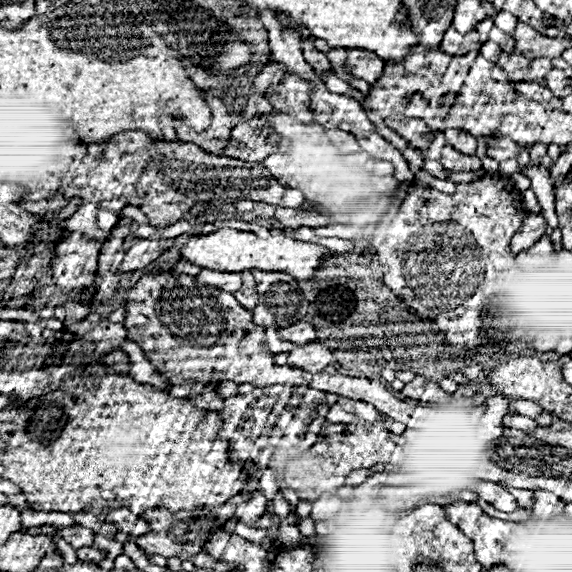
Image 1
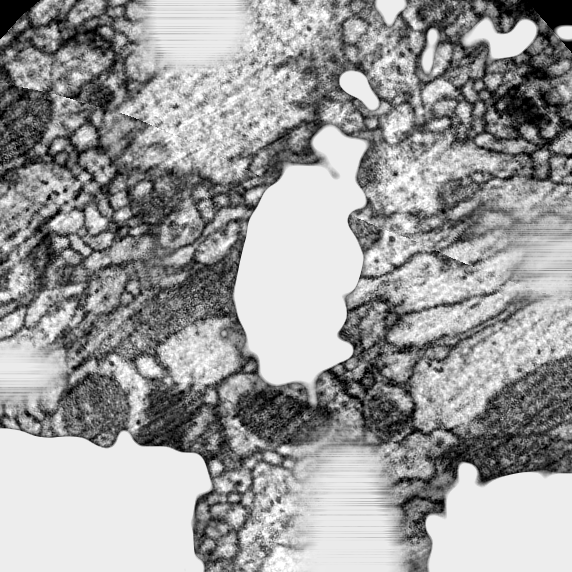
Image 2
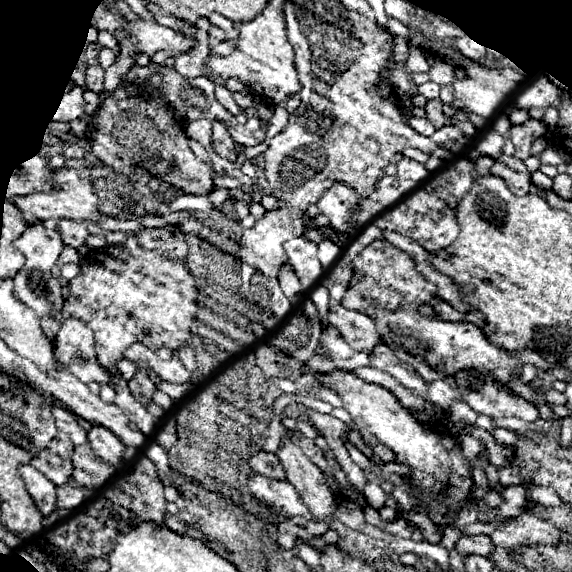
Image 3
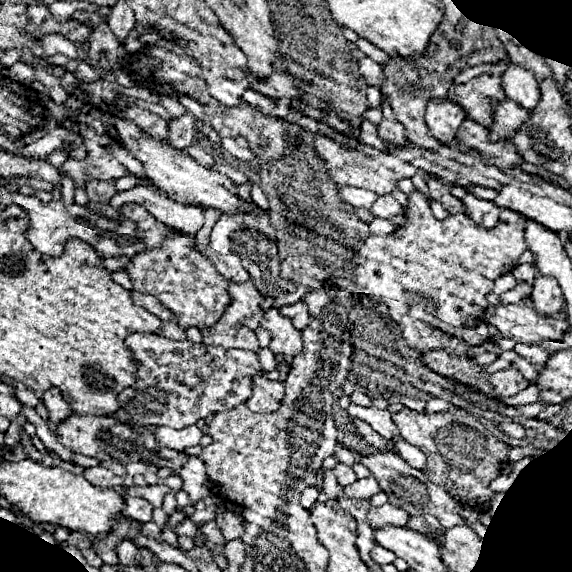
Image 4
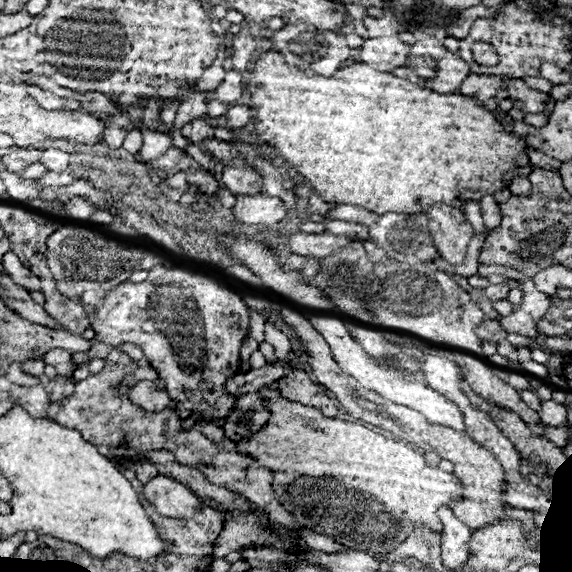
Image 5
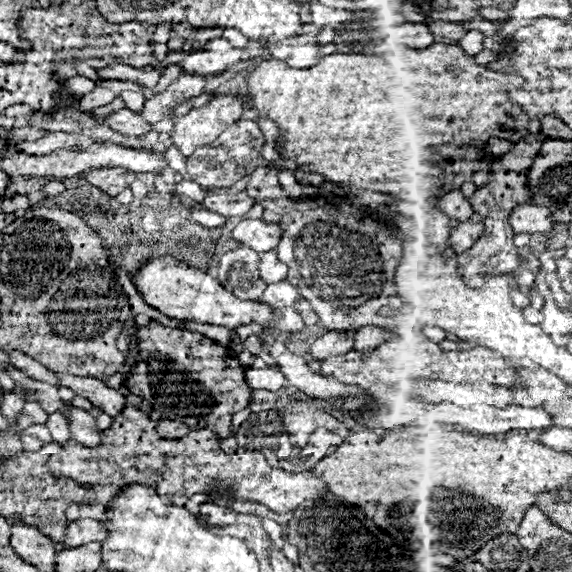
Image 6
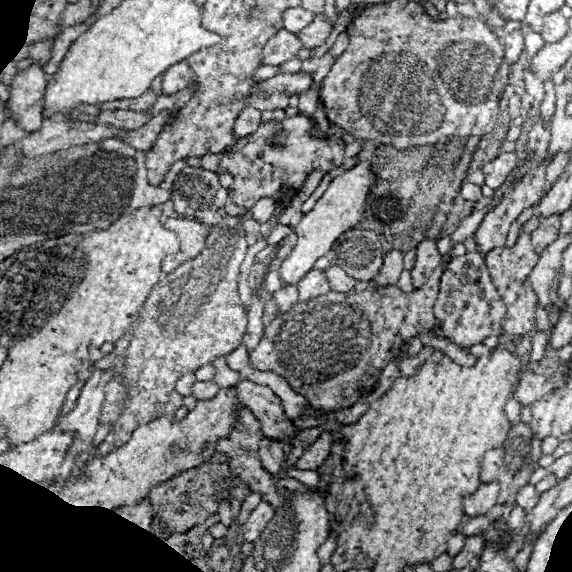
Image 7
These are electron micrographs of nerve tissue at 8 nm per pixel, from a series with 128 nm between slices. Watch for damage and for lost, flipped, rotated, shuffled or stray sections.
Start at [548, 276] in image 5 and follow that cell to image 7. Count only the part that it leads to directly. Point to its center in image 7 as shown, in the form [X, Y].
[254, 527]

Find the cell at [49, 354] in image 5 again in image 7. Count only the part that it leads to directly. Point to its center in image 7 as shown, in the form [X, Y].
[286, 45]

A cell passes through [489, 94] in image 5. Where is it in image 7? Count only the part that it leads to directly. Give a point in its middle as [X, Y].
[481, 502]

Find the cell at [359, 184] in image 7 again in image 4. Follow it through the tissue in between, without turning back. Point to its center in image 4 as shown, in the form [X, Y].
[173, 171]

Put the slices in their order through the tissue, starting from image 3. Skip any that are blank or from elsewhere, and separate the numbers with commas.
3, 4, 1, 7, 6, 2, 5

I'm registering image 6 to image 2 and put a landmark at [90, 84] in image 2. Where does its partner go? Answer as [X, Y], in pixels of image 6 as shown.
[253, 30]

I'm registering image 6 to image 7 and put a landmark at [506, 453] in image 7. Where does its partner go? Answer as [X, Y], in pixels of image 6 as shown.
[355, 49]

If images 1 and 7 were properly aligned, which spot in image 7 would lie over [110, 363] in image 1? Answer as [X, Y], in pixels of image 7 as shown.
[333, 434]

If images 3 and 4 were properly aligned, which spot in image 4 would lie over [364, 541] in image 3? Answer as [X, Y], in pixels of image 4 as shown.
[167, 31]

